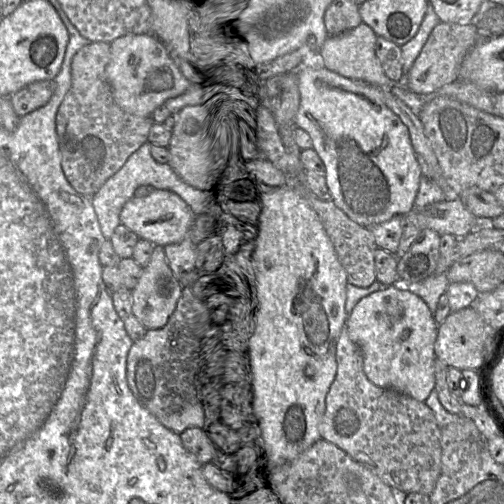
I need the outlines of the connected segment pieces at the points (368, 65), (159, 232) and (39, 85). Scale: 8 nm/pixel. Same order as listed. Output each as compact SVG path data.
M365 23L338 35L329 35L321 47L321 65L351 80L363 81L378 88L388 88L398 84L389 79L375 55L377 35Z
M157 188L147 196L133 196L124 204L120 212L121 223L134 232L139 239L162 247L190 240L189 219L190 212L187 205L177 194Z
M52 80L37 81L28 84L9 97L15 113L22 117L48 103L56 84Z

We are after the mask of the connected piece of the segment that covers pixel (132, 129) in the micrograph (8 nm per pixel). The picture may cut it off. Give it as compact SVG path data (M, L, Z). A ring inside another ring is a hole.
M102 41L90 42L75 53L71 61L71 86L56 114L62 171L69 184L86 196L93 196L129 156L148 140L149 130L154 123L152 117L130 114L116 104L106 77L109 57L110 43Z

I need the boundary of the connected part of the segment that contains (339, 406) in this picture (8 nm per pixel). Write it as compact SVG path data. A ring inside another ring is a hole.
M346 325L337 344L336 362L336 377L326 395L325 412L319 424L321 438L345 451L391 488L398 488L406 494L421 493L430 496L440 477L442 460L441 428L433 411L425 402L374 385L364 372L363 355L349 338Z

